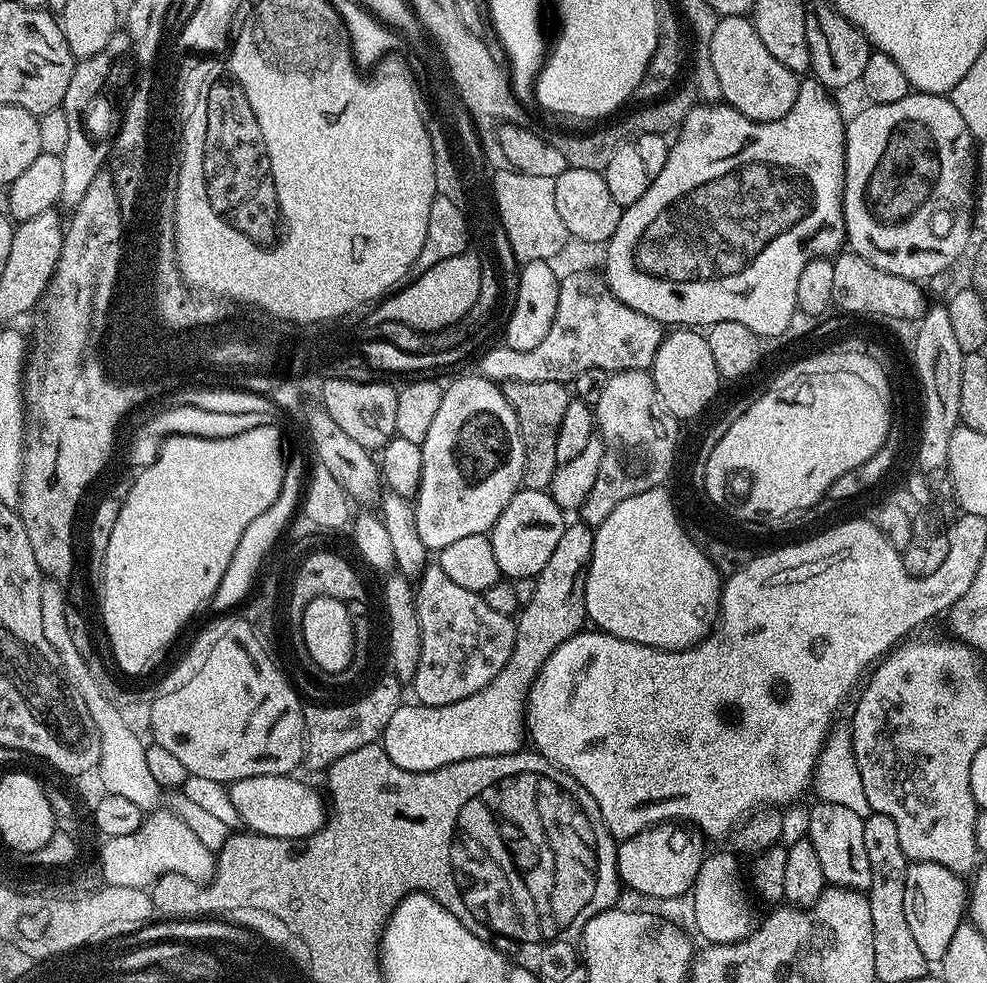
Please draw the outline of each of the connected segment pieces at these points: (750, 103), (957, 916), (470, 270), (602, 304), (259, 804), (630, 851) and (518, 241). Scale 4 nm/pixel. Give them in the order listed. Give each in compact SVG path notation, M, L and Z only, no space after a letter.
M722 16L708 41L710 59L722 86L723 103L751 120L777 120L794 106L800 89L797 73L791 72L758 38L758 30L748 16Z
M930 862L909 863L906 874L906 922L914 934L914 942L930 962L938 962L954 938L954 930L966 920L966 888L960 885L961 877Z
M476 250L454 254L454 258L445 258L444 261L430 266L430 270L426 270L426 274L418 278L418 282L410 282L410 286L393 291L387 298L381 299L375 305L375 308L377 307L375 319L379 322L406 322L406 326L410 326L417 334L441 332L443 328L449 328L451 324L458 323L474 306L474 302L478 302L483 269L484 266Z
M599 271L572 272L568 277L560 280L558 290L558 310L554 310L554 322L550 322L550 331L546 338L534 346L534 350L514 350L507 346L492 348L480 360L479 375L484 376L501 386L514 382L558 382L567 385L575 381L582 370L597 368L609 374L614 372L629 372L630 370L651 369L654 354L663 342L666 332L657 320L646 314L638 314L626 306L608 288L608 281Z
M295 775L255 776L231 781L228 788L231 802L249 833L273 836L279 840L300 840L314 834L326 819L326 800L308 784L295 780Z
M680 822L654 824L651 828L634 834L629 840L619 841L616 849L616 872L620 875L621 885L625 889L633 888L640 896L653 896L656 900L672 900L684 891L685 895L693 887L701 860L706 855L703 842L705 843L697 829Z
M501 175L495 190L495 206L501 226L505 228L513 258L517 265L546 260L555 261L555 256L570 244L566 222L558 214L554 203L554 179L514 175Z

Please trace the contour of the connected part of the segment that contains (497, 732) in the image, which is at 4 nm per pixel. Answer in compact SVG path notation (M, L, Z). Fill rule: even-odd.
M583 522L565 527L550 562L535 576L534 598L519 609L516 641L506 666L478 694L446 706L401 703L386 726L382 743L390 762L411 772L433 772L454 762L521 751L526 740L524 710L528 691L540 668L562 642L586 624L584 577L592 560L593 529Z

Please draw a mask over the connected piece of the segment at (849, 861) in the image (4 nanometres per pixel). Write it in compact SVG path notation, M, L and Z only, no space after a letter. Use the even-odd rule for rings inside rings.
M817 803L817 808L813 807L809 814L809 832L807 839L814 846L814 850L818 854L818 863L822 865L822 874L824 875L825 881L829 885L837 888L854 888L857 890L867 890L870 886L870 858L866 858L866 842L862 838L862 830L864 829L864 818L859 817L858 814L854 814L854 810L848 810L846 806L832 805L827 803Z

